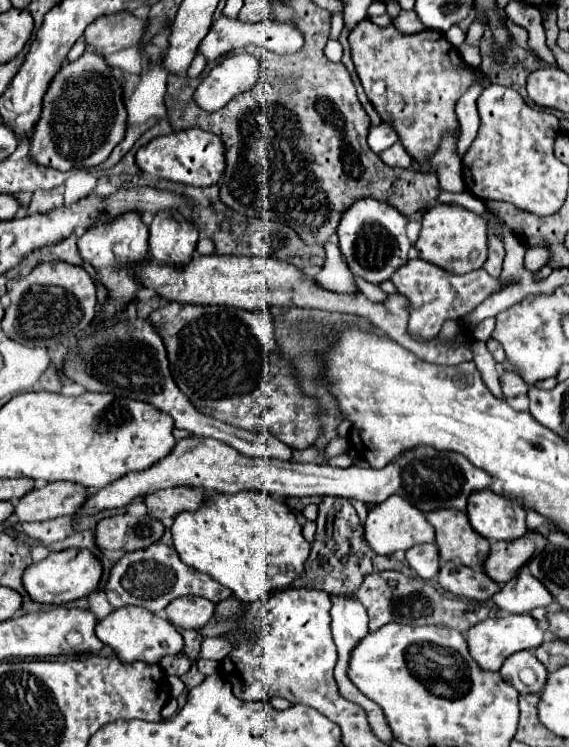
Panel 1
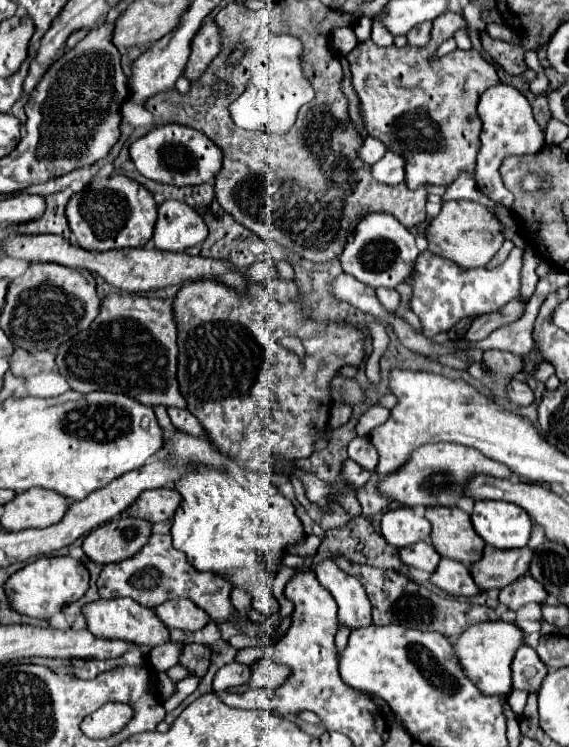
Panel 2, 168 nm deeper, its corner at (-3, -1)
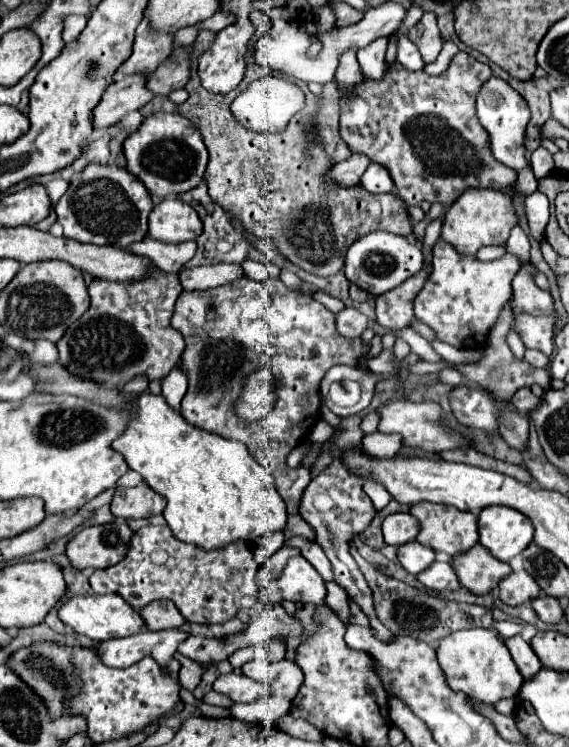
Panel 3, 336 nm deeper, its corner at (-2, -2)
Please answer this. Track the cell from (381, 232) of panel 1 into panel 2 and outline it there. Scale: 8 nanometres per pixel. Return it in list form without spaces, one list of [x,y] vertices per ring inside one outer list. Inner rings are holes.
[[[371,214],[357,224],[355,234],[347,240],[345,250],[339,256],[339,262],[345,274],[357,278],[365,286],[395,288],[413,272],[417,256],[419,250],[415,246],[415,236],[403,224],[389,214]]]

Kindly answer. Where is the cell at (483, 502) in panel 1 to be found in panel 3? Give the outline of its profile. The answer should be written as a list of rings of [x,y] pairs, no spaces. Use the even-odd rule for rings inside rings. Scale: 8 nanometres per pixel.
[[[488,507],[478,515],[480,543],[500,561],[510,561],[522,553],[534,535],[530,519],[510,507]]]

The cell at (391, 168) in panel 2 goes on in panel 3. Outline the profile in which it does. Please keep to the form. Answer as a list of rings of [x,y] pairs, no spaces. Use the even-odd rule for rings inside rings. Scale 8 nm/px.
[[[372,163],[366,173],[360,177],[360,185],[370,193],[392,193],[394,181],[390,181],[390,173],[386,167]]]

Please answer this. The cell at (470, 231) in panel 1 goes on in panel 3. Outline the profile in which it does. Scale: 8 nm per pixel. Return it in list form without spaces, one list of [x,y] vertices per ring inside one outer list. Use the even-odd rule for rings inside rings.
[[[466,189],[466,193],[462,193],[462,197],[458,197],[446,209],[440,239],[448,241],[460,255],[474,257],[482,247],[506,245],[514,223],[516,223],[514,205],[510,197],[506,197],[506,193],[494,189]]]

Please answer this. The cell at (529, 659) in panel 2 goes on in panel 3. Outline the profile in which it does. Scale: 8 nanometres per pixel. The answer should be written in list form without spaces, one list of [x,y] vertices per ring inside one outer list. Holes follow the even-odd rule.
[[[520,635],[506,639],[506,647],[508,647],[518,671],[522,673],[524,681],[530,681],[530,677],[534,677],[542,669],[542,663],[534,655],[534,649]]]

